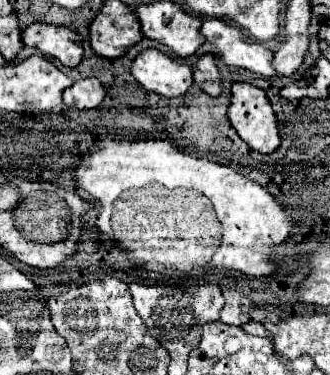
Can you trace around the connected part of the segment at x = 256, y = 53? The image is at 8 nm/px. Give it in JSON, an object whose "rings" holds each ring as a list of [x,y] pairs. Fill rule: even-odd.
{"rings":[[[207,19],[203,21],[199,33],[205,37],[207,43],[213,43],[217,47],[217,57],[221,63],[231,67],[243,67],[265,77],[277,75],[271,65],[273,53],[261,43],[249,39],[239,27],[221,19]]]}

